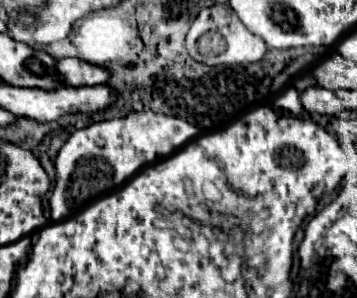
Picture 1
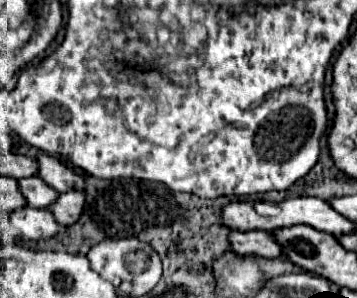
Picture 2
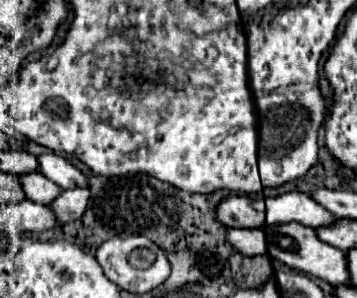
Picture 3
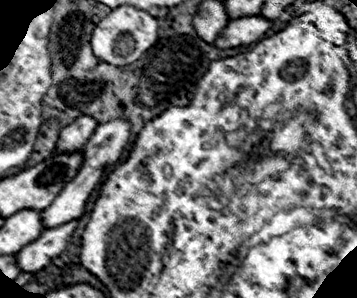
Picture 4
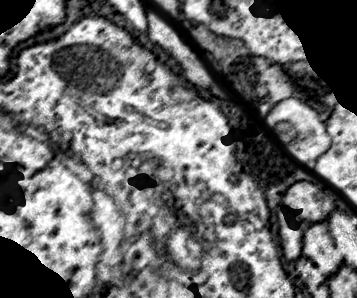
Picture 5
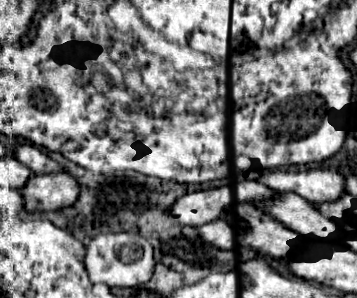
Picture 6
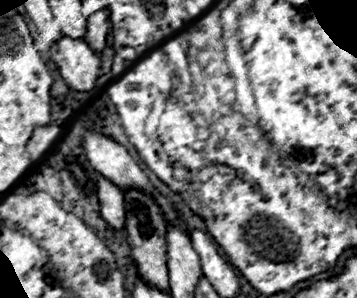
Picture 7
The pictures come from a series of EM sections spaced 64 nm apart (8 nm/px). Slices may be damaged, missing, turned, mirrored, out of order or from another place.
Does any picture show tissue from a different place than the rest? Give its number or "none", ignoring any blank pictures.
none

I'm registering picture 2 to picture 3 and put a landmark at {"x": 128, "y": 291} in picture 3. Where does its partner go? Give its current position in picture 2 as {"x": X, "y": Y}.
{"x": 120, "y": 292}

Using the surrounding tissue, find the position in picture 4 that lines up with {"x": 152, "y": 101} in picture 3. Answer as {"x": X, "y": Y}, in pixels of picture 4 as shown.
{"x": 237, "y": 150}

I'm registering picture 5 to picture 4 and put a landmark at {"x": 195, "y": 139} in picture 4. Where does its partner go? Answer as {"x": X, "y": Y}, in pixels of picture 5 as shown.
{"x": 194, "y": 156}

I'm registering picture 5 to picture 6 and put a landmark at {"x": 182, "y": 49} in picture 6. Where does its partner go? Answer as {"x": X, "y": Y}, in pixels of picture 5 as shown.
{"x": 112, "y": 210}

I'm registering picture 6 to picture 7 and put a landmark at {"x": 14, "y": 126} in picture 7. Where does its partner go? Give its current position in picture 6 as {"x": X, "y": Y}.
{"x": 66, "y": 276}

